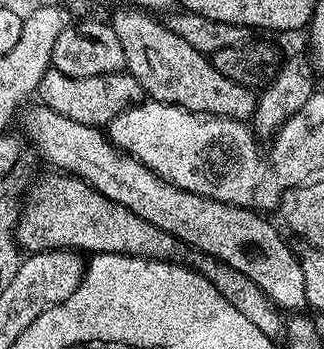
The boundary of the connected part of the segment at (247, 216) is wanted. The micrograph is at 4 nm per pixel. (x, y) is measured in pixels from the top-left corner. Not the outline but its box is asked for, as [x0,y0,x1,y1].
[24,104,308,312]

